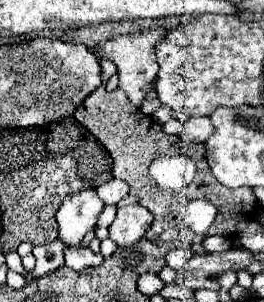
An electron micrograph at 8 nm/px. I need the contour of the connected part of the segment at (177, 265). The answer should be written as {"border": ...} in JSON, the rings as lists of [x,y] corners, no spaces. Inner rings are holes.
{"border":[[[176,248],[166,254],[166,266],[170,266],[172,270],[180,270],[180,268],[184,268],[184,264],[190,258],[192,258],[192,254],[180,254],[180,248]]]}

